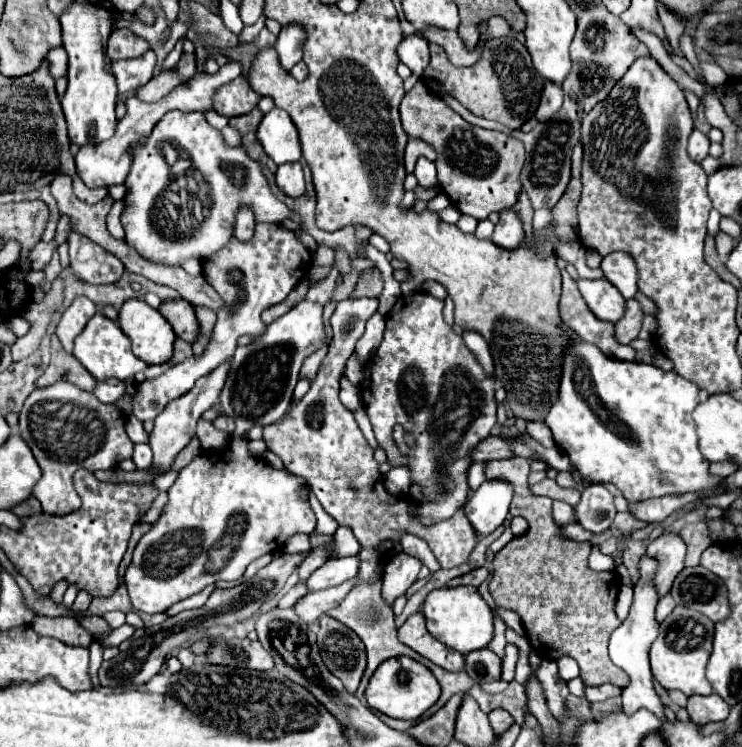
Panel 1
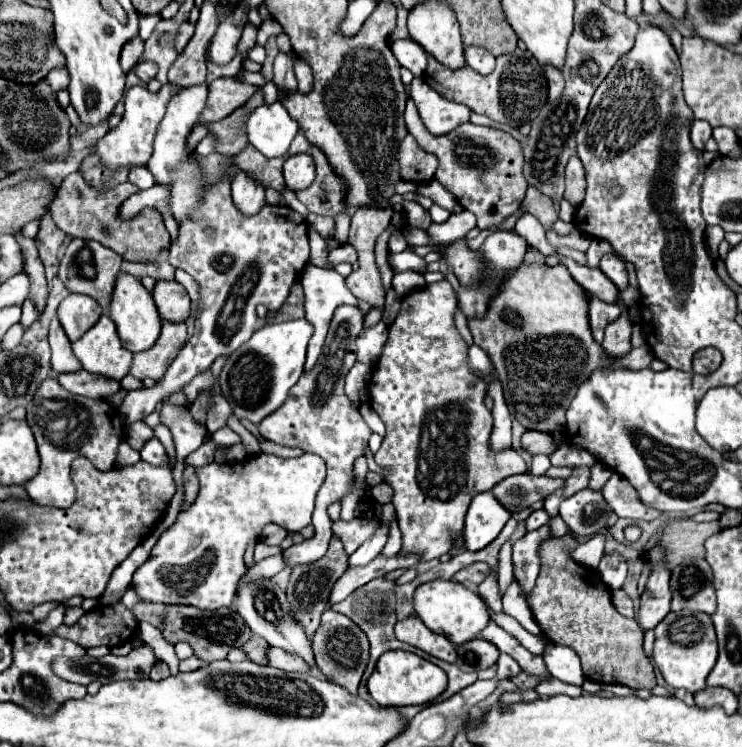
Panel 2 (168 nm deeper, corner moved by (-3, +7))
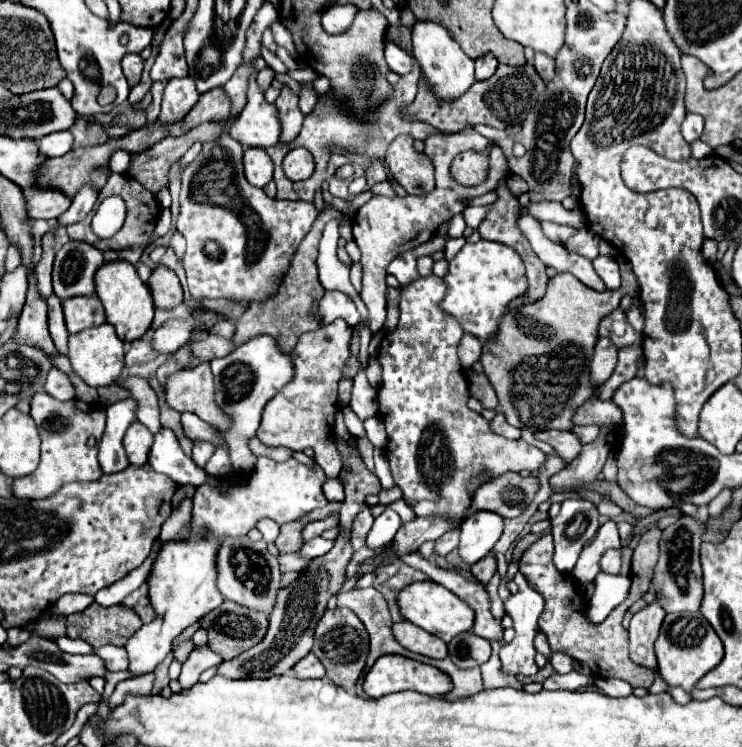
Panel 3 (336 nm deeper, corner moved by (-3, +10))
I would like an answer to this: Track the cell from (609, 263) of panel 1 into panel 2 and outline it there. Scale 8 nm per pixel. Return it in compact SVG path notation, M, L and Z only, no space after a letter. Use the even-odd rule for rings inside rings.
M605 254L601 258L601 266L599 266L605 276L619 288L619 290L625 290L629 284L627 284L627 270L625 270L625 262L615 256L615 254Z

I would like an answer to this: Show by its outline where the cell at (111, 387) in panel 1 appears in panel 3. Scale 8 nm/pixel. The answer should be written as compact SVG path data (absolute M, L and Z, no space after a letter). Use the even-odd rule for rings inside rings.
M53 367L49 371L43 391L49 393L53 399L59 399L59 401L69 401L69 399L75 397L75 391L73 391L73 385L71 385L69 377L57 367Z

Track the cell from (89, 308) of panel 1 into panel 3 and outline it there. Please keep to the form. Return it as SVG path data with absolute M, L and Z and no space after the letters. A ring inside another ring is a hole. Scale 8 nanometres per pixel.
M97 295L65 299L63 311L65 311L65 325L69 333L79 333L83 329L105 323L105 311Z

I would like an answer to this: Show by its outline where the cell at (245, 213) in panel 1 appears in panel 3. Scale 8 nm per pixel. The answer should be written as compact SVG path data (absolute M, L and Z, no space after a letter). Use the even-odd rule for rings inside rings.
M245 149L245 177L255 187L265 187L273 179L273 161L265 149Z

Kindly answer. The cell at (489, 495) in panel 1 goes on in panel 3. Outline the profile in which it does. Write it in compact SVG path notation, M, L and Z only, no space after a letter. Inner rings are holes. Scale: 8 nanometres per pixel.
M477 511L461 523L461 539L459 539L459 557L463 563L477 563L485 555L491 553L495 541L501 537L503 519L497 513Z

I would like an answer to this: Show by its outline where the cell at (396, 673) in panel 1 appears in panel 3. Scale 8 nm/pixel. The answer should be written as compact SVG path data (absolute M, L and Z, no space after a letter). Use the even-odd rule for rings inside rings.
M385 655L381 659L375 661L375 665L371 667L371 671L365 675L363 679L363 689L369 697L381 697L381 695L389 695L389 693L397 693L397 691L419 691L423 695L433 695L433 697L441 697L445 693L449 693L453 687L451 679L447 673L439 671L433 665L425 665L401 655Z

